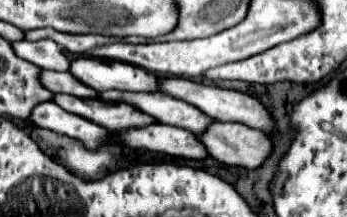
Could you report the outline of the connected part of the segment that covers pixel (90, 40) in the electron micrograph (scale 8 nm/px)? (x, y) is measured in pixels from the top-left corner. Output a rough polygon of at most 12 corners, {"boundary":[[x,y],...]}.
{"boundary":[[53,28],[27,30],[27,40],[55,40],[71,54],[85,54],[109,42],[129,38],[103,34],[65,34]]}

